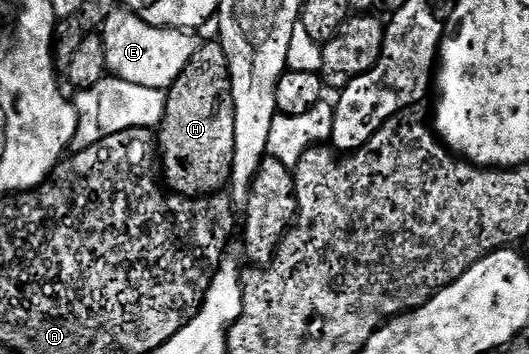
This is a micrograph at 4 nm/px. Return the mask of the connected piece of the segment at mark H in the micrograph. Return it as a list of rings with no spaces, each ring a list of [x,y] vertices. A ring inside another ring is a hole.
[[[219,42],[201,43],[200,49],[186,62],[186,70],[167,89],[164,121],[158,129],[158,164],[168,167],[168,177],[182,196],[215,196],[229,187],[234,166],[235,110],[231,74],[226,54]]]

